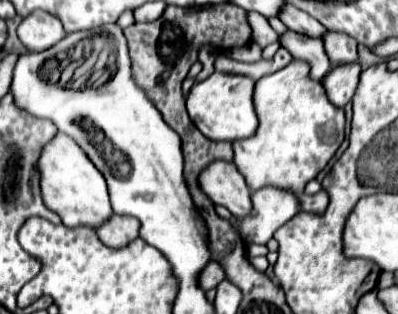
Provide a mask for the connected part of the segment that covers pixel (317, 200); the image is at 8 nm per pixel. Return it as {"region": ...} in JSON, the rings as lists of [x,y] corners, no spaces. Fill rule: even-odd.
{"region":[[[325,190],[313,194],[313,196],[307,196],[307,194],[301,194],[299,196],[299,202],[301,202],[301,210],[307,210],[307,212],[325,212],[327,204],[329,204],[329,196]]]}

